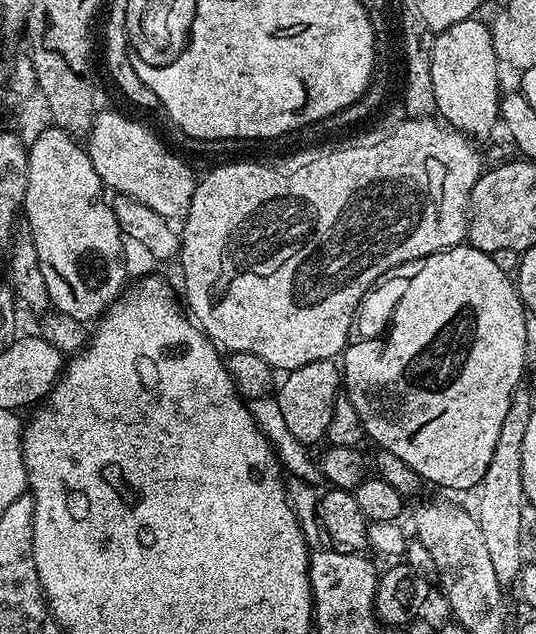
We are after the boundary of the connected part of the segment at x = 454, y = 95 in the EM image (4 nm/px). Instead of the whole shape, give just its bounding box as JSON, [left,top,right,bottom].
[431,18,499,138]

